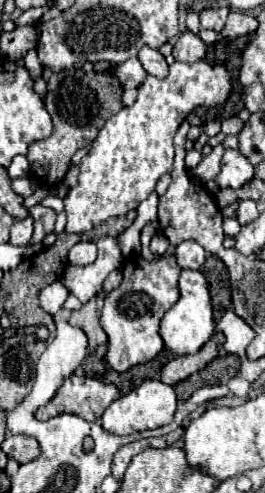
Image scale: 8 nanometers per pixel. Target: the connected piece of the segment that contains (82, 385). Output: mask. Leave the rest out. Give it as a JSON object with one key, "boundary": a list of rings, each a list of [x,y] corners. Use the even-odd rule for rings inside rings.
{"boundary":[[[70,375],[58,389],[56,397],[46,407],[38,409],[36,417],[40,421],[48,421],[60,413],[74,413],[86,421],[98,421],[104,409],[118,397],[120,391],[116,385],[108,385],[92,377]]]}

